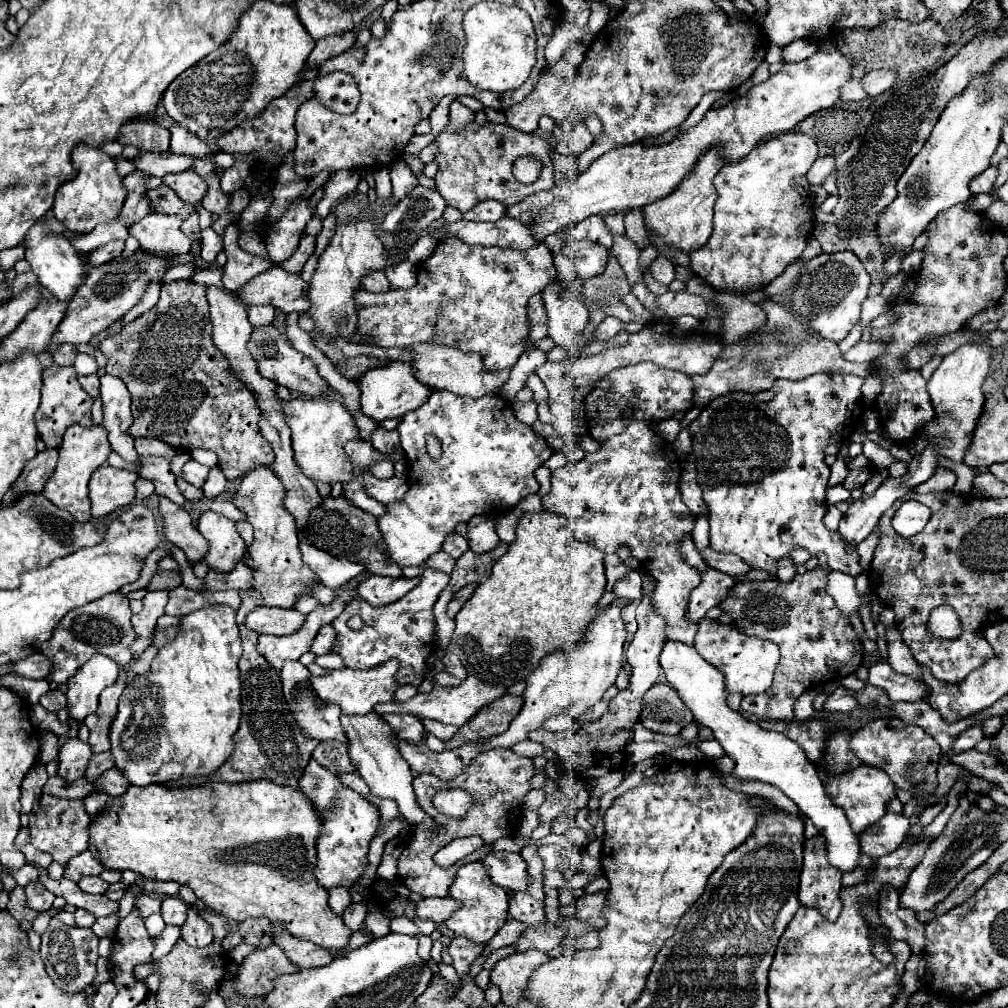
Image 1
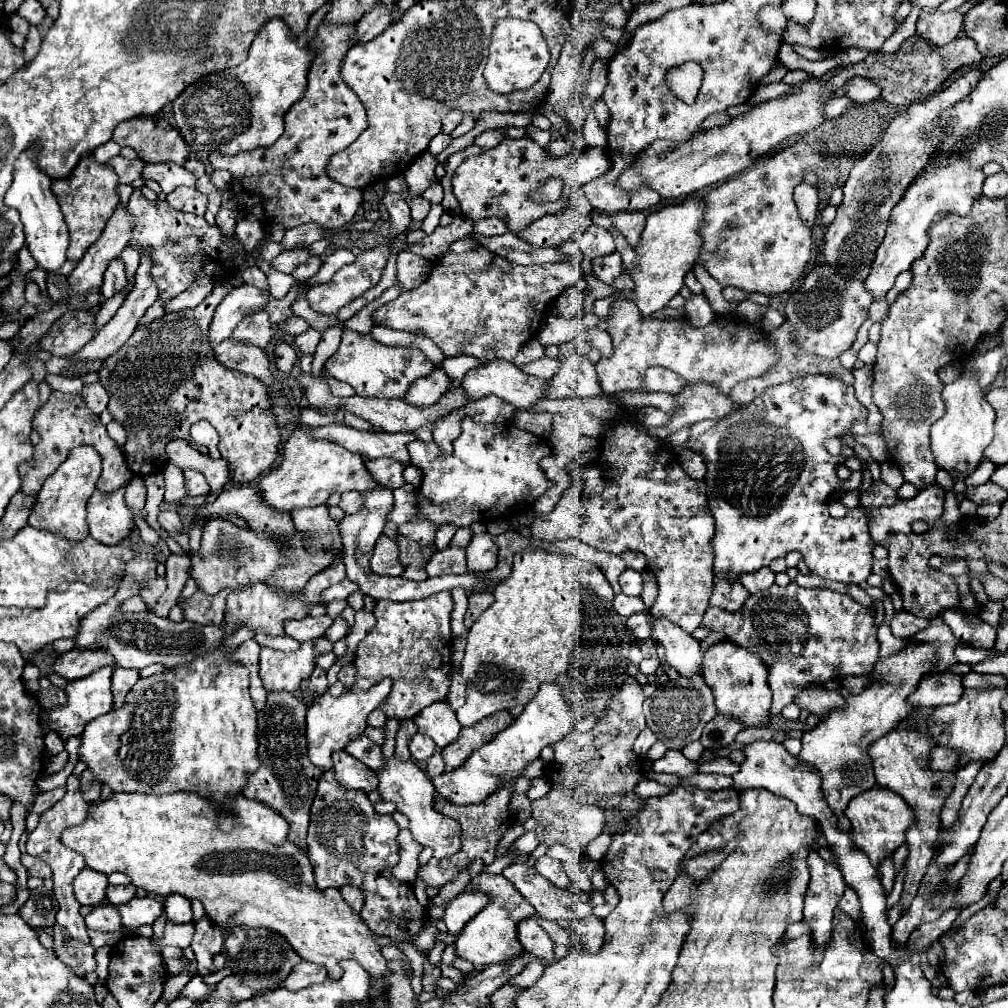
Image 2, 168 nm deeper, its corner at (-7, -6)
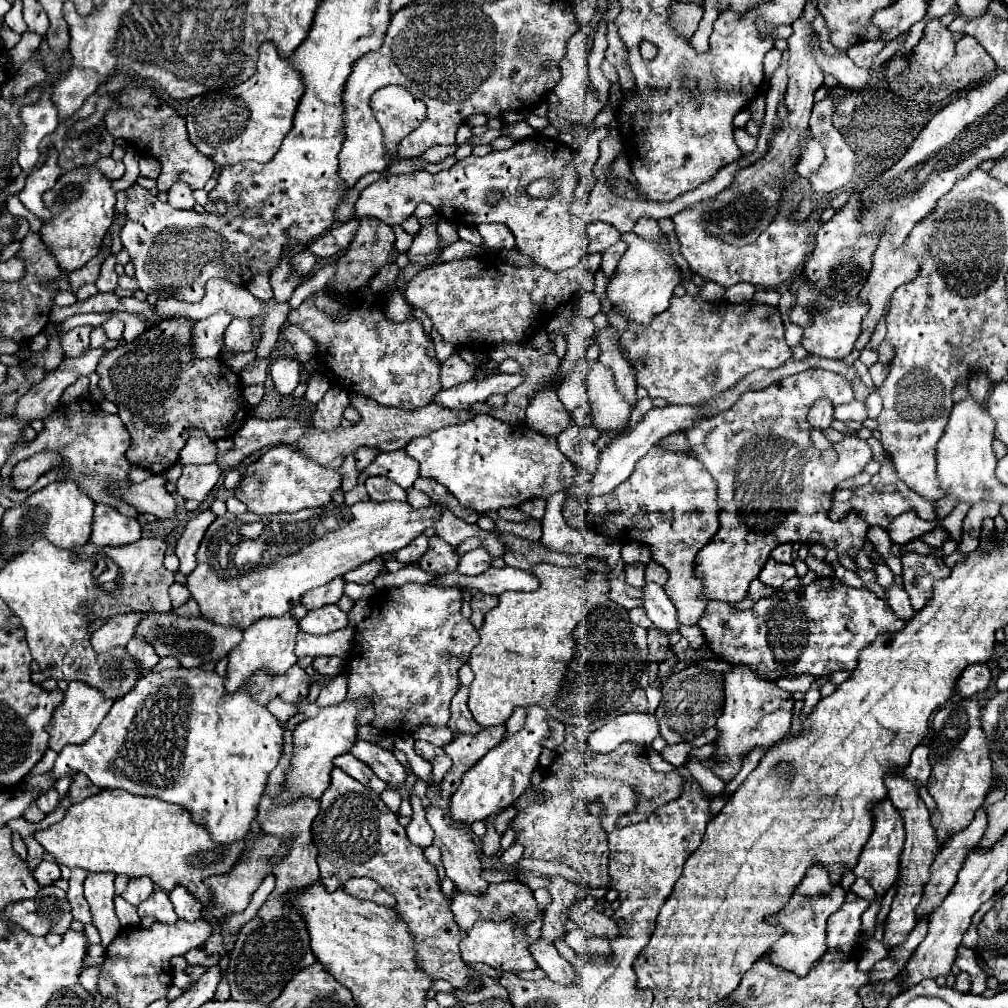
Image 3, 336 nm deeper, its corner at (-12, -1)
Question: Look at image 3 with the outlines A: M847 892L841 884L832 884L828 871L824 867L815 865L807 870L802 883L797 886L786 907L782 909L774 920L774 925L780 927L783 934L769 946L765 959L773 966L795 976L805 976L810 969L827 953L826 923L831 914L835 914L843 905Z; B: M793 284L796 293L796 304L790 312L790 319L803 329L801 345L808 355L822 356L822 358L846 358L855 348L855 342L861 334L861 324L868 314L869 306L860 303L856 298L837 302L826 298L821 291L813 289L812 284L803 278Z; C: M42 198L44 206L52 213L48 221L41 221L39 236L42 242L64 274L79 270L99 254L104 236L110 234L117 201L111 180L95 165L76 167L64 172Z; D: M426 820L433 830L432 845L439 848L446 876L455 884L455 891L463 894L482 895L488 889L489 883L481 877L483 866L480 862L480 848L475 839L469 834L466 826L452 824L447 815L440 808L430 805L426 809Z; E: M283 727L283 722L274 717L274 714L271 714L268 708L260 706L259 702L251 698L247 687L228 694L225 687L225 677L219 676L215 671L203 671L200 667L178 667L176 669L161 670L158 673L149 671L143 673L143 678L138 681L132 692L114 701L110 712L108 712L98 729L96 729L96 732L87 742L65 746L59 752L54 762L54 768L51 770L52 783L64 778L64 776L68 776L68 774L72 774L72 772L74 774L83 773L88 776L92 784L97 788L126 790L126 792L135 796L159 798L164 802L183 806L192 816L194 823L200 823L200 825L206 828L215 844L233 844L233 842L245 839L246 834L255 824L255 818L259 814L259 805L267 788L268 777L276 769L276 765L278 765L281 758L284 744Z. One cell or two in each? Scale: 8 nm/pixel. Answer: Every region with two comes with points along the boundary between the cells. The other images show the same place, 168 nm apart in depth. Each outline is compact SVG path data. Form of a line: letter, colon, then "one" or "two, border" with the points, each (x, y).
A: one
B: one
C: one
D: one
E: one

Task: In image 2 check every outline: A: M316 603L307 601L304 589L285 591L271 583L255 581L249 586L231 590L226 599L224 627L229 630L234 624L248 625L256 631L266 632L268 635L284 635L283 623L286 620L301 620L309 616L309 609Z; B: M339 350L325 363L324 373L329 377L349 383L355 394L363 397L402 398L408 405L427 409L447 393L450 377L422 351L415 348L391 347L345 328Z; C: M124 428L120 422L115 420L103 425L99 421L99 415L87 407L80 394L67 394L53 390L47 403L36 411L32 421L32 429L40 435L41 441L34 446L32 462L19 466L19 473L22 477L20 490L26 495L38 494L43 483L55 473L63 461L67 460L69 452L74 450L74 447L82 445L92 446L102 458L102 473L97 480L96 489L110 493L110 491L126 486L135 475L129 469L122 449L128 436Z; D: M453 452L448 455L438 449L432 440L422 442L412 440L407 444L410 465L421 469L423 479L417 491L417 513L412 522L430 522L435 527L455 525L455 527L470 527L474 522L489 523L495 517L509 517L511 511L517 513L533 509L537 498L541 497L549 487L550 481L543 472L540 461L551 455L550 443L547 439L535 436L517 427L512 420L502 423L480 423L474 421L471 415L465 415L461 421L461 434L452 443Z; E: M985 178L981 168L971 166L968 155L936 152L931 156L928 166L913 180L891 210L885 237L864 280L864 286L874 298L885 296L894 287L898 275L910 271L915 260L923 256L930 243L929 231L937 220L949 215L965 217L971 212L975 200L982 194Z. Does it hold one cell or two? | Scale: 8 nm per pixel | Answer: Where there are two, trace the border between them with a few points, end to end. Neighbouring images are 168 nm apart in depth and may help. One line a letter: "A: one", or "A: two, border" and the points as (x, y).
A: one
B: two, border (436, 368), (428, 374), (417, 378), (406, 389), (402, 397)
C: two, border (105, 425), (107, 434), (122, 452)
D: one
E: one

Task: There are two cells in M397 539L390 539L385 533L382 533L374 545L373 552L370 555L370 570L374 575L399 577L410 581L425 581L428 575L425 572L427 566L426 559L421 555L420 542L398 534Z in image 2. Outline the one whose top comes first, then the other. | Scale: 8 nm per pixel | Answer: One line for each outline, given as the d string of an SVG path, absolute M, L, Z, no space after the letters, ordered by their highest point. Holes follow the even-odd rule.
M382 533L370 555L370 570L374 575L399 577L403 573L399 550L393 539Z
M398 534L396 538L394 541L397 544L399 561L403 567L403 573L400 575L401 578L415 582L428 579L428 575L425 572L427 561L421 555L420 542L401 534Z

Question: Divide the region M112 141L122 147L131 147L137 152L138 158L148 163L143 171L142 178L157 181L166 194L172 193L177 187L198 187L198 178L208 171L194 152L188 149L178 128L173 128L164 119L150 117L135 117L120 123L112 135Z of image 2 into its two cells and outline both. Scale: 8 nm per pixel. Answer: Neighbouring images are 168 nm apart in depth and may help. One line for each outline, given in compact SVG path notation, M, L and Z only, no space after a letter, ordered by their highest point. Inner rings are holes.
M135 117L128 121L120 123L112 135L112 141L122 147L131 147L137 152L138 158L143 159L146 163L160 164L170 162L180 167L187 169L194 177L203 177L203 174L208 171L200 159L194 152L188 149L183 136L180 135L178 128L173 128L170 123L164 119L155 119L150 117Z
M170 162L145 166L143 179L157 181L166 194L172 193L177 187L198 187L198 177L194 177L184 167Z

